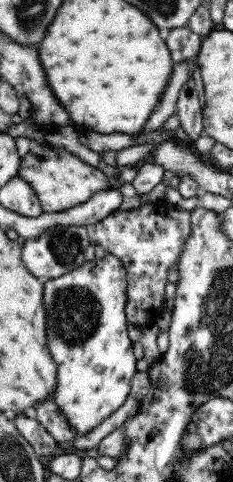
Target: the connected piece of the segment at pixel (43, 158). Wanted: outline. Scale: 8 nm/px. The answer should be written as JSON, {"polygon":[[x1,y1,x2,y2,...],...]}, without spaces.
{"polygon":[[47,143,31,146,28,154,21,158,18,175,22,175,32,185,40,199,43,212,48,214,70,210,74,205,82,204,92,198,96,192,112,189,112,178,103,176,100,170,89,165,86,161,80,159,79,156,74,155,74,153,64,148,56,148]]}

